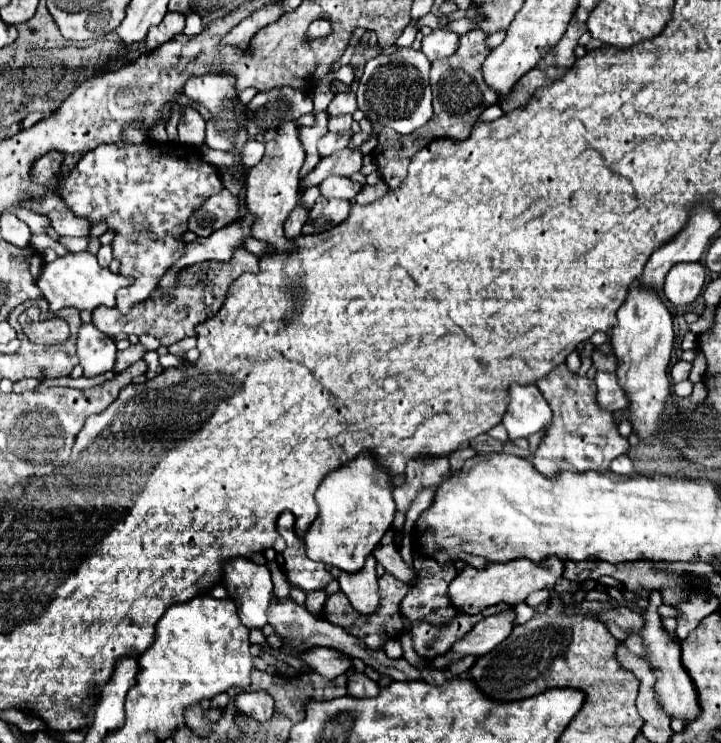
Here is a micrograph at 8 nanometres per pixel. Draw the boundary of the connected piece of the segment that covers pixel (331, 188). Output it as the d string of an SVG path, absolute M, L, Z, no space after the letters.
M333 175L333 177L327 177L321 185L319 185L319 191L325 199L353 199L359 191L361 191L363 185L351 181L349 177L341 177L341 175Z

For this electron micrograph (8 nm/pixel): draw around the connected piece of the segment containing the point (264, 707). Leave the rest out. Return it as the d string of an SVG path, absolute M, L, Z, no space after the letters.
M259 691L259 693L239 693L234 698L234 704L238 710L241 710L243 724L247 719L264 723L273 717L273 699L263 691Z

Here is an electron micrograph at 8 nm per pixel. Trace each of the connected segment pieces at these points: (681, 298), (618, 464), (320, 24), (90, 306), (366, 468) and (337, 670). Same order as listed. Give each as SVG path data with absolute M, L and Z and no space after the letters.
M677 263L665 277L665 295L673 305L691 305L705 285L701 263Z
M621 455L619 459L615 459L611 463L611 471L619 473L619 475L633 475L635 473L635 467L633 467L633 461L627 455Z
M317 19L309 25L309 31L307 31L307 37L309 39L317 39L317 37L325 37L331 33L331 25L329 21L323 21L323 19Z
M81 251L81 253L69 253L65 257L57 257L53 263L43 265L37 285L49 303L49 311L55 313L63 307L75 307L75 309L87 309L87 311L93 311L97 305L115 307L115 293L121 287L127 287L131 283L133 279L115 275L109 269L99 267L95 255Z
M359 455L351 463L331 471L315 493L319 515L303 539L307 557L311 561L337 567L345 573L361 571L365 557L371 555L393 523L395 503L391 489L393 485L387 473L379 471L371 455Z
M313 647L303 657L305 657L305 663L313 667L313 671L321 673L327 679L335 679L353 667L351 657L329 647Z

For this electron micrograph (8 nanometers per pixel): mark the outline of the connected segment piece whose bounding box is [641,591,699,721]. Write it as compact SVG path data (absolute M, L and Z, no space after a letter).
M655 591L655 593L651 593L651 597L649 597L649 607L645 609L645 615L643 615L643 617L645 617L645 627L643 627L643 631L641 631L641 637L643 637L643 641L645 641L647 649L649 649L647 659L651 661L653 669L655 669L655 673L657 673L655 693L657 693L657 699L659 699L659 703L663 705L663 711L665 711L667 715L677 715L677 717L681 717L683 721L689 721L689 719L695 719L695 717L699 715L697 693L695 693L695 687L693 687L693 683L691 683L687 671L685 671L683 665L681 665L681 649L679 649L679 645L677 645L677 639L675 639L673 635L669 635L669 633L663 629L661 621L659 621L659 613L657 613L659 605L661 605L661 595L659 595L659 591Z

